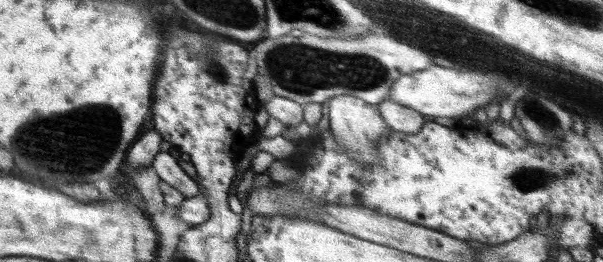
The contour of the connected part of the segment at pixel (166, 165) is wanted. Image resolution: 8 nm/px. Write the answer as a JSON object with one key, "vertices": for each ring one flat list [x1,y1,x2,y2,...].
{"vertices":[[159,151,153,158,152,167,162,182,173,186,173,188,183,193,185,198,188,199,201,194,197,183,183,171,177,159,169,152]]}

